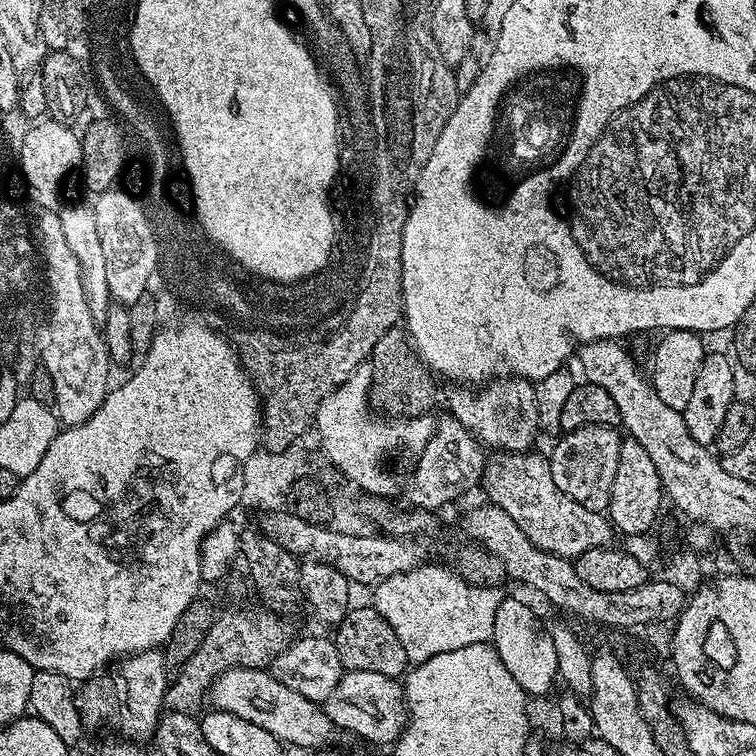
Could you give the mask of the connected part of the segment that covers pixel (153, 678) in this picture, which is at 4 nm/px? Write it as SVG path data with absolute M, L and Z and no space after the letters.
M163 651L135 652L133 656L123 657L111 670L97 675L79 689L80 717L86 722L105 720L113 724L123 739L151 741L162 715L164 691L169 683L170 673L164 669Z

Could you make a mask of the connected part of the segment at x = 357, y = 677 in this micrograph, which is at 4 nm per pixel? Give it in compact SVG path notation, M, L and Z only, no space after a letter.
M370 670L345 671L341 675L338 686L334 686L330 696L322 701L322 707L337 729L353 728L362 739L369 740L372 744L385 744L385 746L395 744L404 733L404 725L408 723L409 710L404 703L401 681L386 674L374 674Z

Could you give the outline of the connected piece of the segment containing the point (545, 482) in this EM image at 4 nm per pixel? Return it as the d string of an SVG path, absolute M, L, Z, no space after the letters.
M537 450L526 452L493 451L487 457L482 489L487 503L498 506L520 524L522 534L544 552L565 558L581 556L586 550L606 548L613 543L614 529L605 513L586 510L574 502L554 482L550 459Z

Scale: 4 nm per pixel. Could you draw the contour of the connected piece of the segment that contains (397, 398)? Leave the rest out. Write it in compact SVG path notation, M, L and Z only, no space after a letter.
M403 327L391 328L382 334L382 338L378 338L378 346L374 346L370 357L370 367L372 388L368 398L377 413L388 418L420 416L435 402L437 381L417 356Z

